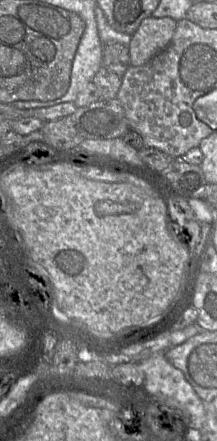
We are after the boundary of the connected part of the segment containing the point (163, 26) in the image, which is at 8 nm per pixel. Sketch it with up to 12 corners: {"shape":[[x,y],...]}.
{"shape":[[145,18],[132,35],[130,65],[146,64],[170,43],[177,21]]}

